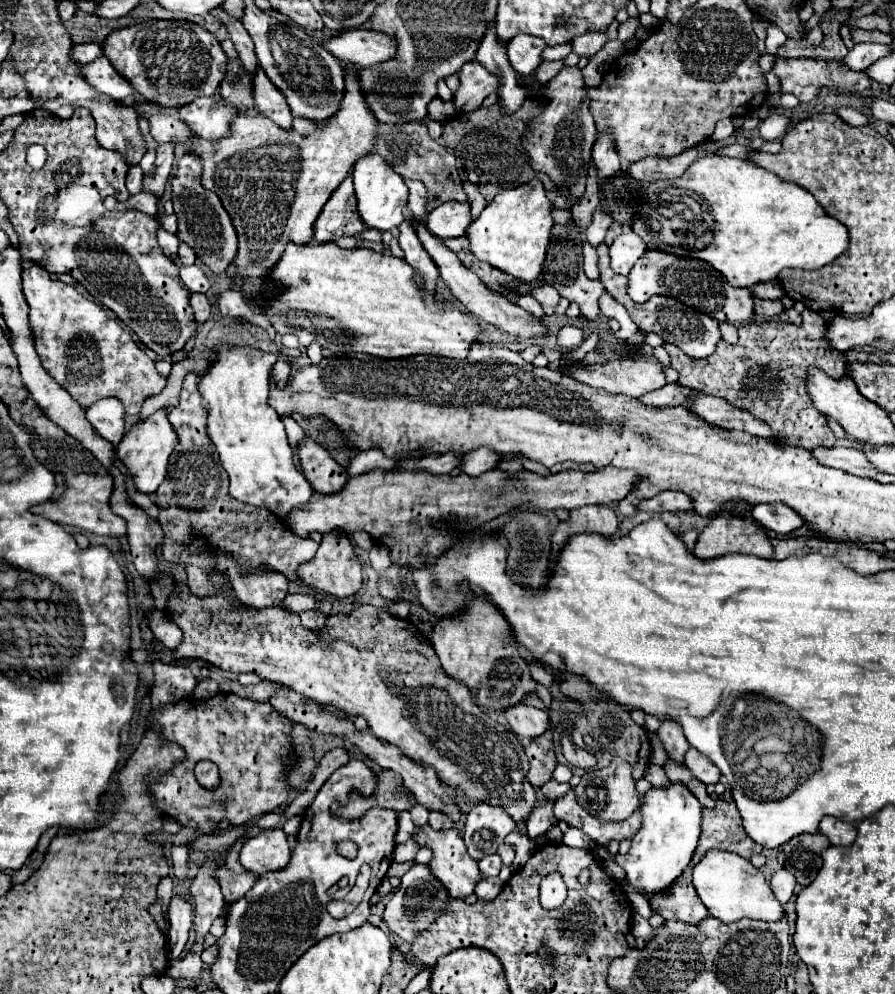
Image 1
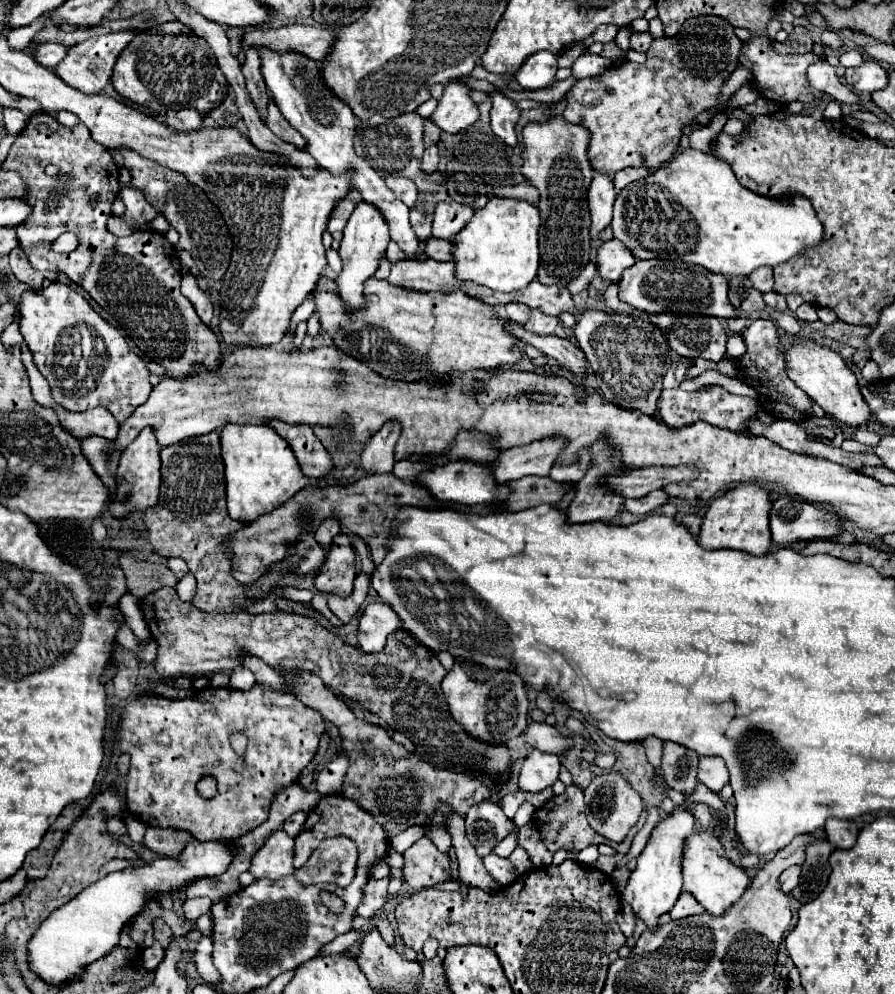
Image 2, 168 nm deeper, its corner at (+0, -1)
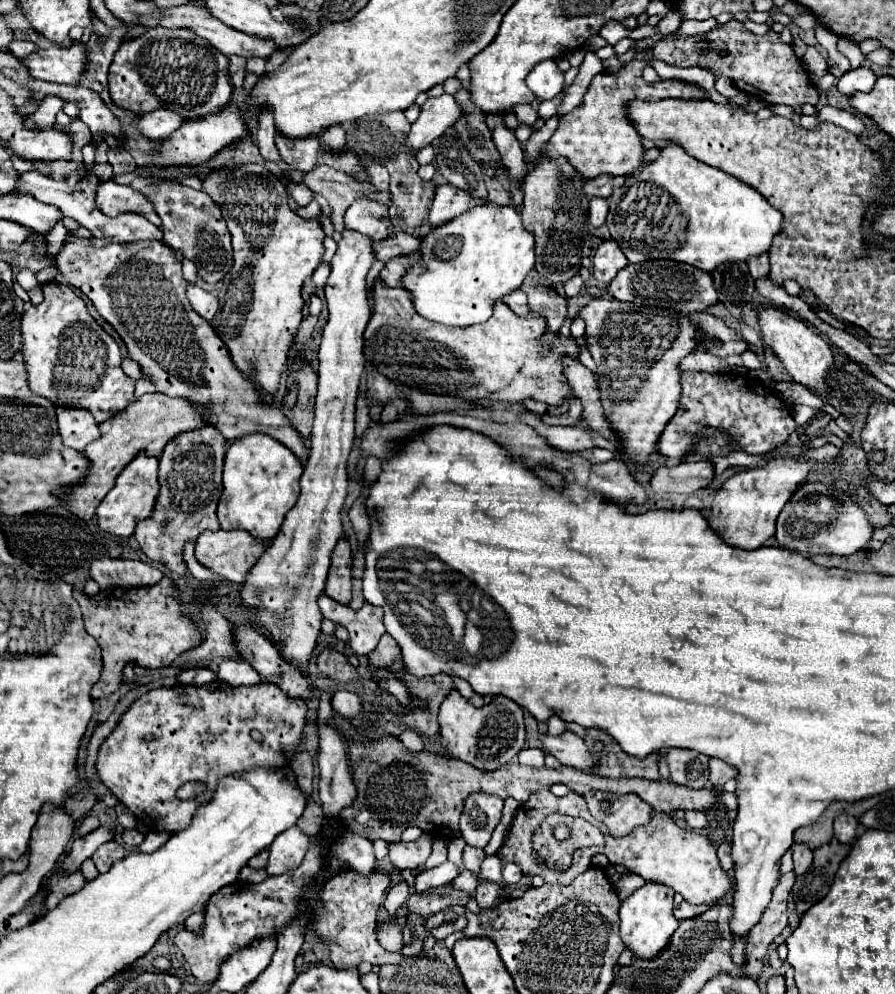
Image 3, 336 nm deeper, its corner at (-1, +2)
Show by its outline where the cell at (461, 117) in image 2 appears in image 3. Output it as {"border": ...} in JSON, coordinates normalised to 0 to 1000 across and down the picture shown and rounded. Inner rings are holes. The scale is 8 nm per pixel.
{"border":[[[495,95],[491,99],[477,99],[477,103],[470,107],[468,119],[459,127],[457,147],[461,147],[461,153],[466,153],[470,147],[477,147],[486,139],[491,139],[517,117],[520,115],[515,107],[504,95]]]}

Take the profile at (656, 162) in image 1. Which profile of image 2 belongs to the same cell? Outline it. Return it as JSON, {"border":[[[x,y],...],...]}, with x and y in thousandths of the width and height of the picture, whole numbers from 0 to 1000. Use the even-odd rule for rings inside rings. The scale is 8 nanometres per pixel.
{"border":[[[702,168],[702,170],[691,172],[691,174],[684,178],[684,184],[688,186],[688,190],[697,190],[697,188],[704,186],[706,182],[717,180],[717,178],[724,178],[724,176],[726,176],[724,170],[708,170],[708,168]]]}

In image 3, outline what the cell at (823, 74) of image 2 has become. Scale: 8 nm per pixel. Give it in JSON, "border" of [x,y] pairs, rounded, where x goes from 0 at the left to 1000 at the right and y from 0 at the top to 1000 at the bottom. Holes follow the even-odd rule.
{"border":[[[908,46],[902,48],[902,52],[897,56],[897,66],[908,85],[913,85],[922,76],[922,58]]]}

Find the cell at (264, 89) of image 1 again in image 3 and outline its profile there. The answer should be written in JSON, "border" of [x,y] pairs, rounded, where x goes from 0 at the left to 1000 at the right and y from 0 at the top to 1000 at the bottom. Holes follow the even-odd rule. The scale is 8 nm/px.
{"border":[[[309,135],[307,145],[312,149],[314,159],[325,165],[330,171],[345,173],[356,163],[356,141],[354,139],[318,139],[318,135]]]}

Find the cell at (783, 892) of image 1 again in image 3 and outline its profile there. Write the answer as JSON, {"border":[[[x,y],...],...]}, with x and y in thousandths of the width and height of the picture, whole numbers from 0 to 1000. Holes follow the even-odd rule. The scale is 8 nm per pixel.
{"border":[[[886,849],[884,857],[886,857],[886,877],[897,879],[908,867],[908,857],[895,849]]]}

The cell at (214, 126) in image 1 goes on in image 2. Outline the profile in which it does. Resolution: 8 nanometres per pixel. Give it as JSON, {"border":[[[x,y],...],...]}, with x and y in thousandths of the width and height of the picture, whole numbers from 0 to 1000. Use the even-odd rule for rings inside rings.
{"border":[[[219,110],[203,112],[185,112],[185,126],[197,132],[219,132],[226,128],[226,116]]]}

